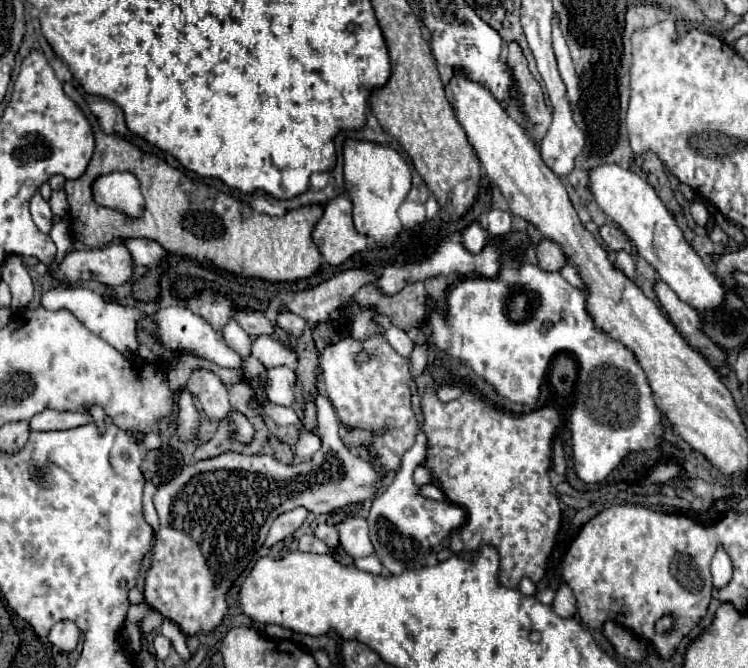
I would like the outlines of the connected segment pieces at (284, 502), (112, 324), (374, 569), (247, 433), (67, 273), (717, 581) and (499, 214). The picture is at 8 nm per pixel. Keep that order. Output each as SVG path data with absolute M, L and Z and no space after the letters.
M317 394L315 406L317 430L323 438L323 446L313 460L303 464L281 464L273 456L243 456L239 452L223 452L215 458L185 466L171 482L157 486L153 502L159 514L159 530L155 532L151 566L145 572L143 598L153 610L173 620L185 636L211 634L217 626L221 626L223 618L227 616L227 594L233 582L263 546L267 532L279 514L297 506L303 506L313 514L329 514L347 504L361 504L373 498L381 488L383 474L375 470L375 464L353 456L343 446L337 434L339 420L329 398Z
M53 286L49 290L45 290L41 294L41 306L47 310L59 310L59 308L67 308L69 312L73 312L91 332L95 332L97 336L101 336L105 342L109 342L111 346L115 346L121 354L125 356L137 356L137 338L135 338L135 326L137 320L141 318L141 312L137 308L131 306L121 306L121 304L113 304L113 302L105 302L99 294L91 292L85 286Z
M365 556L365 558L355 558L355 566L363 572L371 572L371 574L381 574L383 566L375 556Z
M233 414L231 416L233 420L235 420L235 426L237 426L237 434L239 434L239 440L243 442L243 444L249 444L251 440L253 440L253 426L251 426L251 422L243 416L243 414Z
M115 242L105 248L67 252L55 272L55 278L67 280L71 284L97 280L101 284L117 288L131 280L133 270L135 264L129 248L125 246L125 242Z
M719 547L714 554L711 560L710 569L712 579L714 579L714 587L724 587L727 585L726 579L732 578L732 561L727 552L722 547Z
M491 210L487 214L489 220L489 234L491 236L507 236L511 232L511 214L503 212L503 210Z

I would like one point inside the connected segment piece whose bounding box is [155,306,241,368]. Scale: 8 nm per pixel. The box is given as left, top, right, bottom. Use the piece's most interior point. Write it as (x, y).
(179, 328)

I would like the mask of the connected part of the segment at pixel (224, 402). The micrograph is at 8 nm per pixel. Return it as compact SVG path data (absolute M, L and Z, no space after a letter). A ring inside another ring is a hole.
M207 370L193 372L193 378L187 382L187 390L201 402L203 412L213 420L223 420L231 410L225 384Z

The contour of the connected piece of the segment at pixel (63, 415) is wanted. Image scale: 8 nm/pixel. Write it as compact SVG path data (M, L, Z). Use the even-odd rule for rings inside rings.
M47 410L29 420L31 430L49 432L49 430L69 430L91 422L91 414L79 414L79 412L57 412Z

